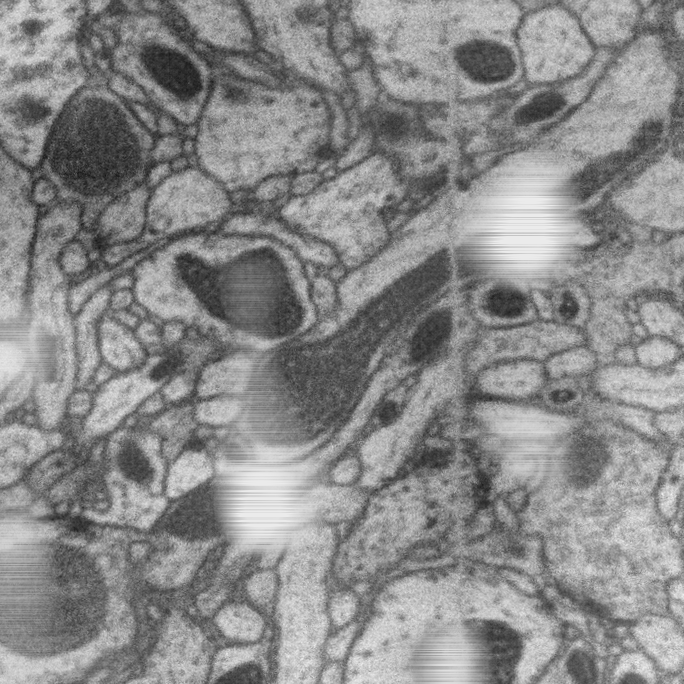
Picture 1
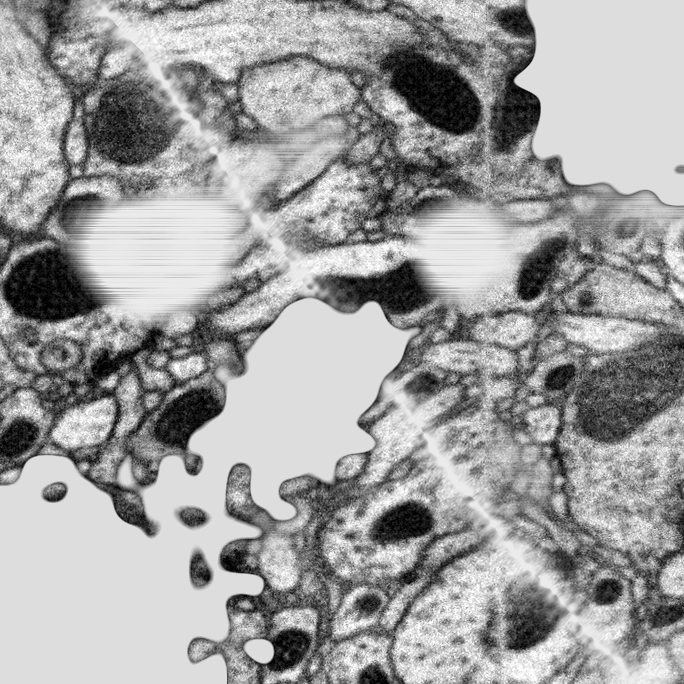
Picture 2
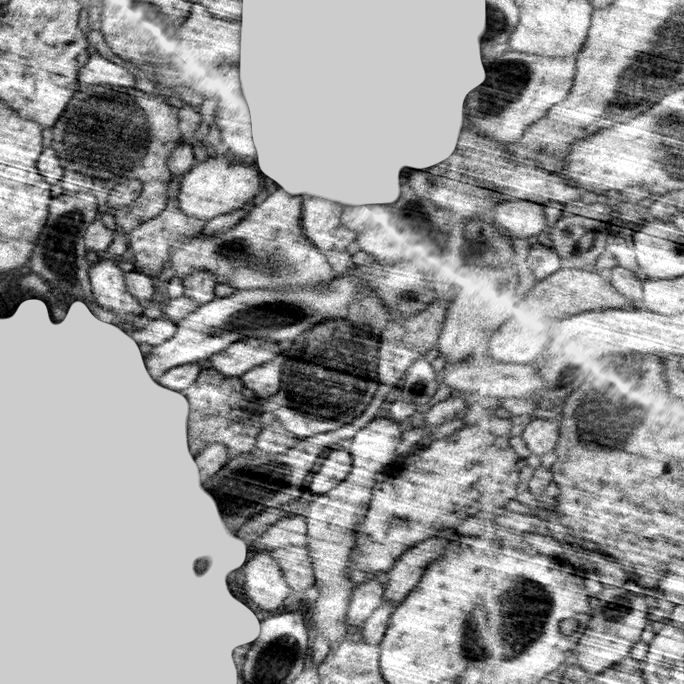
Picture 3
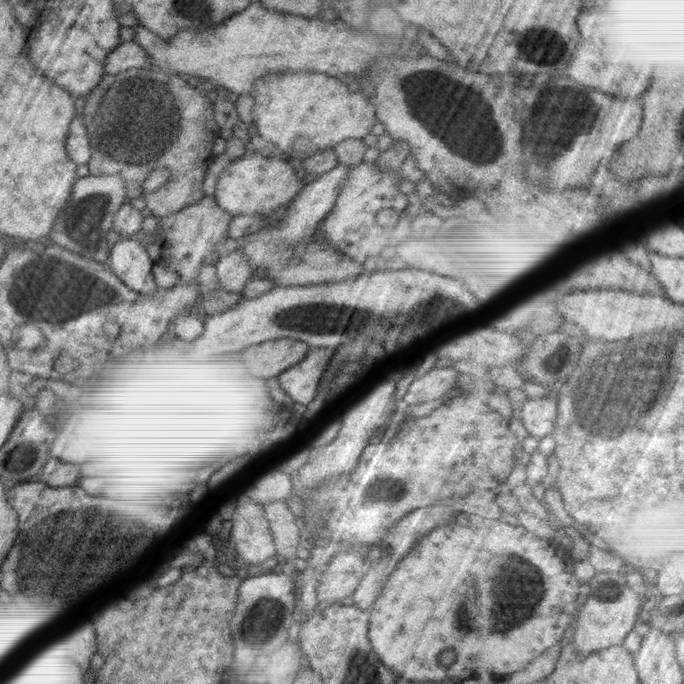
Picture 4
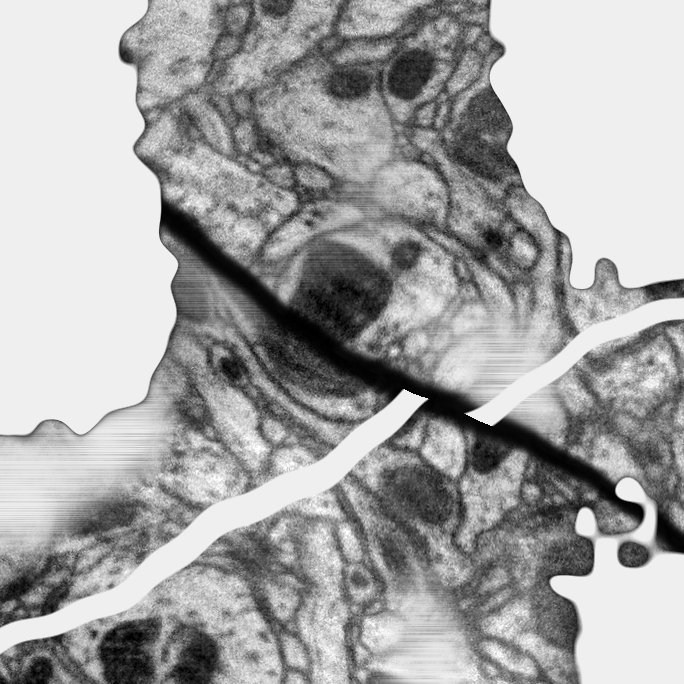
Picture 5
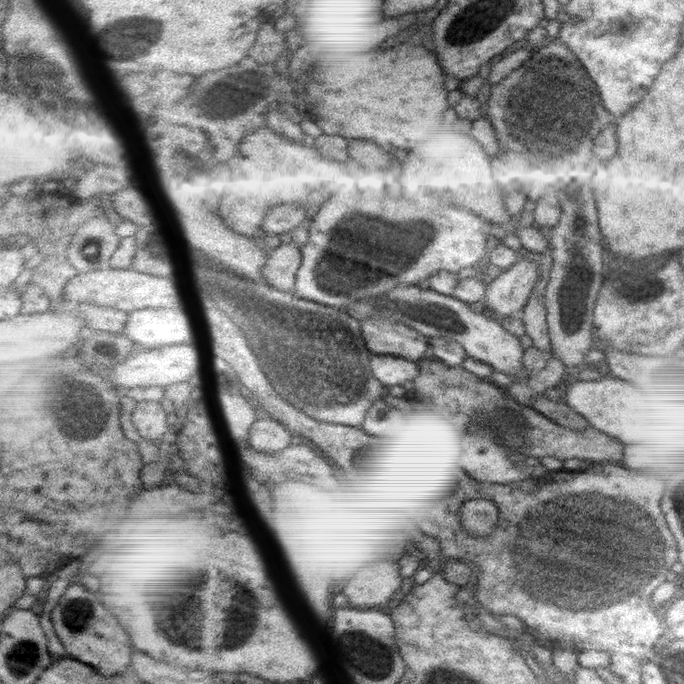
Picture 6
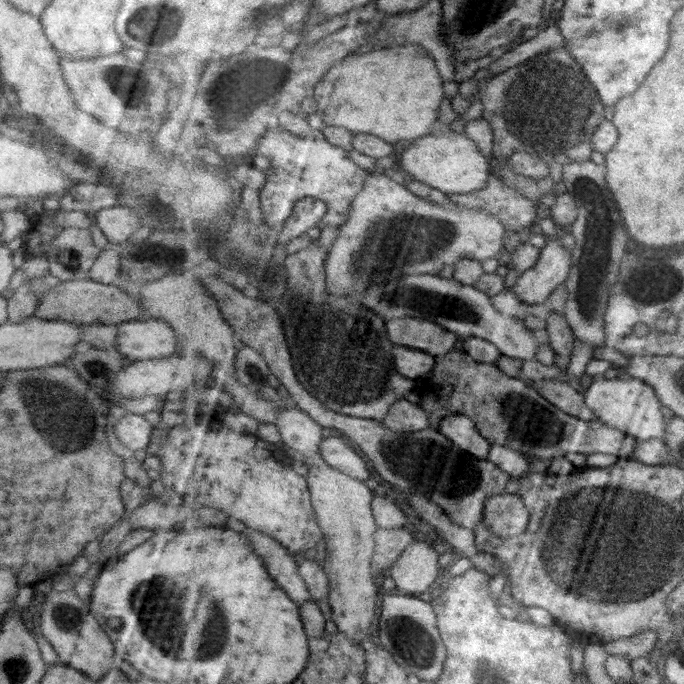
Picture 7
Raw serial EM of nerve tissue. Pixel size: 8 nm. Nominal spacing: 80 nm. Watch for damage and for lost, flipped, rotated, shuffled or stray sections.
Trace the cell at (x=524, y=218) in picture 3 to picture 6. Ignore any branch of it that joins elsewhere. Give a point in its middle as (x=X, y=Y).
(x=130, y=203)

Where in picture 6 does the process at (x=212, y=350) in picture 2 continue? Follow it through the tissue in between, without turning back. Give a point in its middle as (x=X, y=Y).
(x=453, y=393)

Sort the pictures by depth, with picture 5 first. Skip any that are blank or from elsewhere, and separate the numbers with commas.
5, 1, 6, 7, 3, 4, 2

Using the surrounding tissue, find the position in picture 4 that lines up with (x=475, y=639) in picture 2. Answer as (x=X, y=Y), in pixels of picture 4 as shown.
(x=457, y=615)

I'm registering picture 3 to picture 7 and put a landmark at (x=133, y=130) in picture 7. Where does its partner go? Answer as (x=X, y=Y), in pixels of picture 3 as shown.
(x=507, y=124)

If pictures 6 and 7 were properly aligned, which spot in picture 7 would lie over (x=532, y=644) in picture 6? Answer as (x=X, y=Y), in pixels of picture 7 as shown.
(x=564, y=637)

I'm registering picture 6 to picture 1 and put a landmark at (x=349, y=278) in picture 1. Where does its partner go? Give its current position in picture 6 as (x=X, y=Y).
(x=261, y=243)

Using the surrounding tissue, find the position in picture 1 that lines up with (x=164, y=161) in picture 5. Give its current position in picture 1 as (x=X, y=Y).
(x=419, y=153)

